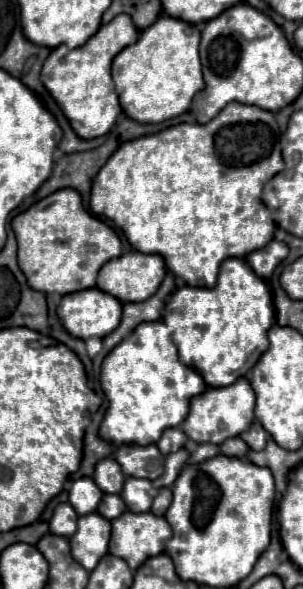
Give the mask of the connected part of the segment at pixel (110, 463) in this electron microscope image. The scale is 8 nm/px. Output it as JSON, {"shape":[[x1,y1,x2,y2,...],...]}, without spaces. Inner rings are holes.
{"shape":[[105,458,97,464,93,480,97,482,97,486,107,492,107,494,119,494,123,490,125,484,125,474,121,470,121,466,117,466,117,462,113,458]]}

